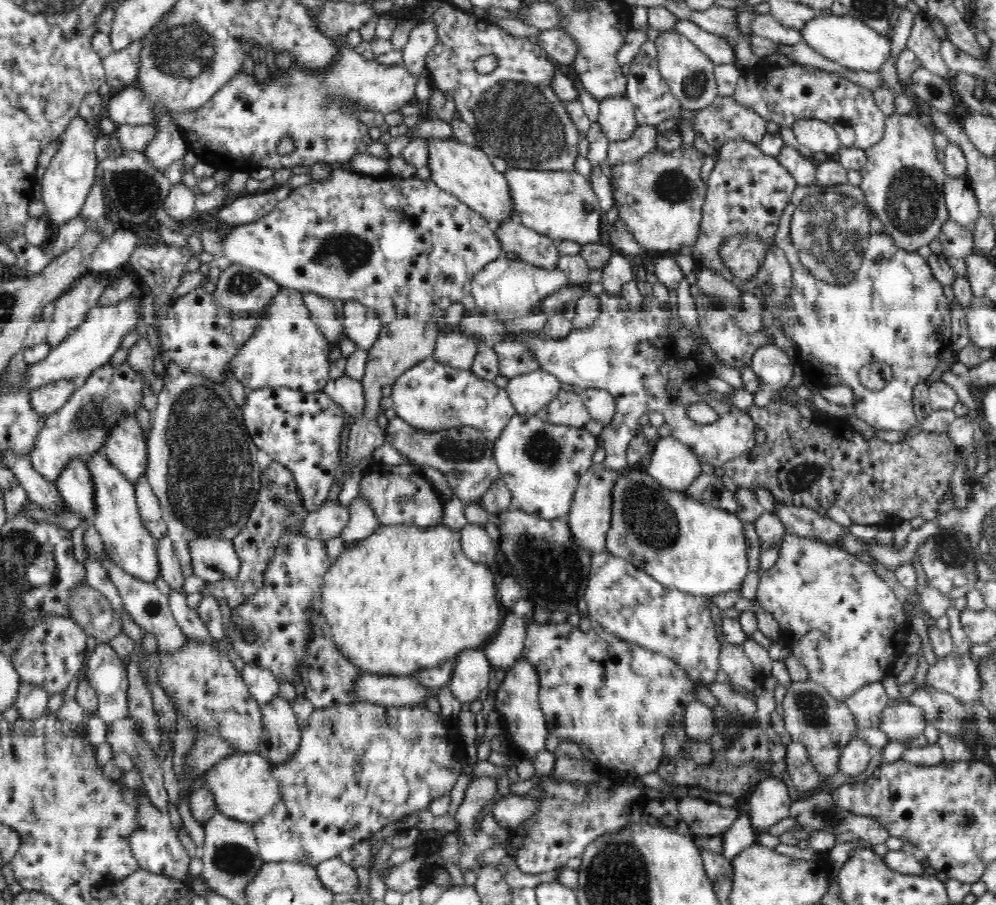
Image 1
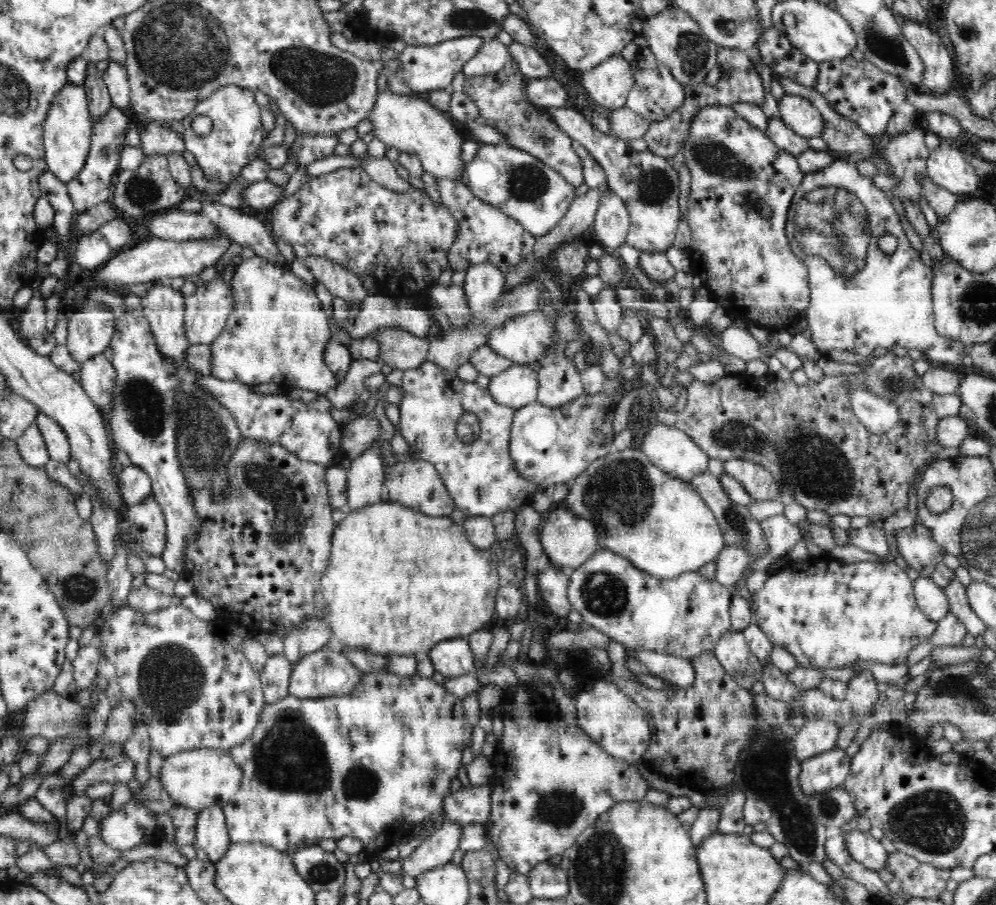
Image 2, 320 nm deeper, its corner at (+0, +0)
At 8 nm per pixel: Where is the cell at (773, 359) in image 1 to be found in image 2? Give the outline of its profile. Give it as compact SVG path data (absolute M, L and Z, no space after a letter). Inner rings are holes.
M730 325L726 330L719 332L718 335L722 339L721 346L726 353L742 358L746 363L752 360L763 362L768 360L768 356L766 358L760 356L762 346L750 331Z

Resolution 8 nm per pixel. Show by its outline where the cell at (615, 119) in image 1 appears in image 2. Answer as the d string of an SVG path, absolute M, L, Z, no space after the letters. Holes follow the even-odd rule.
M614 55L604 62L599 62L598 66L585 70L582 76L585 92L599 106L613 111L627 105L628 93L634 84L634 77L630 63L622 55Z

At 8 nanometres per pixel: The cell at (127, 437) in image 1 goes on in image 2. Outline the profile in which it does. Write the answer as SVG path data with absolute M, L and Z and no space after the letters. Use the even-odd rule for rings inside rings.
M104 353L92 356L81 364L81 385L86 394L107 418L112 408L113 386L116 382L116 370L106 359Z

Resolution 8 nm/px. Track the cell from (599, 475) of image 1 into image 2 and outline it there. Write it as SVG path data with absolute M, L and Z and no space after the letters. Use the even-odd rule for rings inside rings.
M567 508L556 509L545 515L539 539L543 553L549 558L551 564L560 568L564 566L578 568L600 548L594 523L572 514Z

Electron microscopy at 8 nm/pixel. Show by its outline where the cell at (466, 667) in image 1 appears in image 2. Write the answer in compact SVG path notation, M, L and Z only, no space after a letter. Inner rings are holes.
M465 638L439 642L427 653L435 670L447 679L474 672L474 655Z

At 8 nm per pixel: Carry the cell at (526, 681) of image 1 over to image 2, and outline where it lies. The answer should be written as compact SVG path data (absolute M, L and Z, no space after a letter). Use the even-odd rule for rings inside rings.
M504 720L504 732L500 744L491 759L491 764L494 768L494 776L491 778L490 791L492 794L492 808L490 808L489 820L483 824L485 834L488 840L494 845L498 858L506 863L506 865L516 873L528 874L536 865L542 862L549 861L550 858L556 855L563 855L563 853L570 849L576 843L579 834L594 825L594 822L606 814L608 810L612 810L614 806L620 802L642 802L650 785L644 779L642 774L643 768L639 766L630 765L622 759L618 759L600 748L594 740L590 739L588 735L584 734L583 730L577 725L568 725L562 722L544 722L544 720Z

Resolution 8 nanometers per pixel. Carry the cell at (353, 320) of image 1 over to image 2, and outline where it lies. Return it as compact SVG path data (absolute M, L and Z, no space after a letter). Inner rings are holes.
M326 257L303 258L304 264L315 276L319 286L326 287L333 297L340 297L347 301L349 307L354 302L362 302L369 296L358 275L342 267L340 263L330 261Z

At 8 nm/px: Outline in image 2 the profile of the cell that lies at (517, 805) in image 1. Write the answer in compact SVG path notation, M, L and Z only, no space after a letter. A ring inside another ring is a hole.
M465 784L444 800L446 822L460 825L484 824L490 816L492 794L490 785L469 786Z

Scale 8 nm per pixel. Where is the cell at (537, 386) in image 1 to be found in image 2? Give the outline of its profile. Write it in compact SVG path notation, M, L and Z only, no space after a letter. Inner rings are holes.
M531 365L510 366L490 377L487 389L498 404L519 409L537 400L538 374Z

